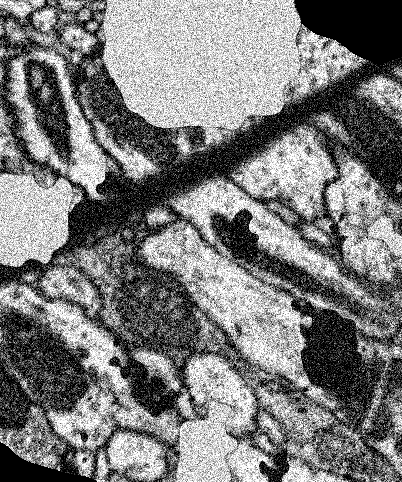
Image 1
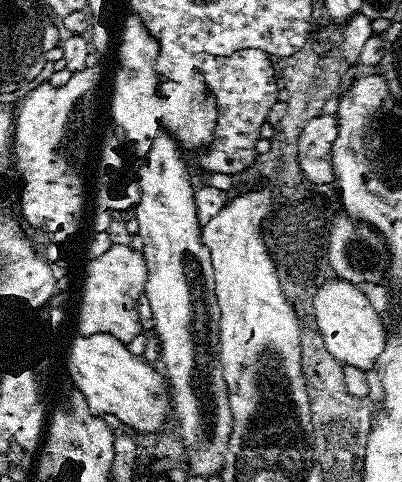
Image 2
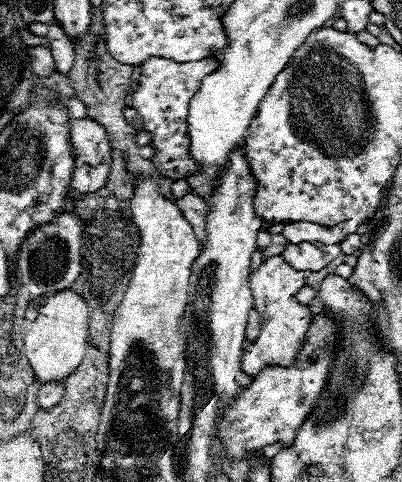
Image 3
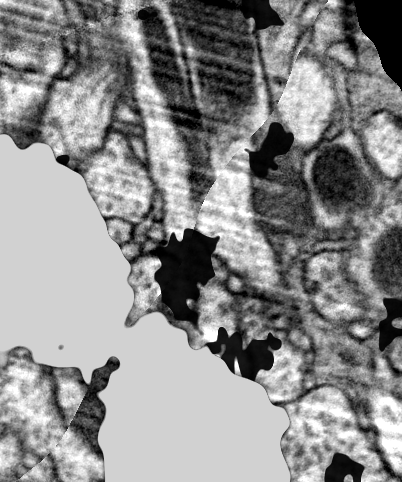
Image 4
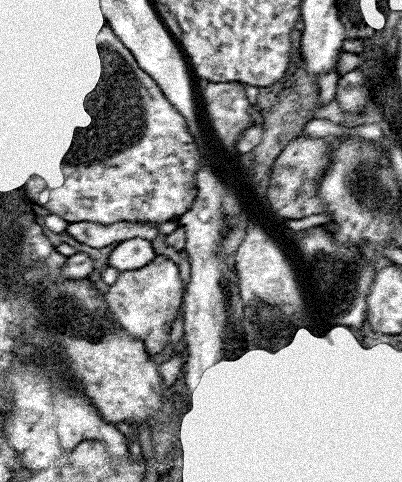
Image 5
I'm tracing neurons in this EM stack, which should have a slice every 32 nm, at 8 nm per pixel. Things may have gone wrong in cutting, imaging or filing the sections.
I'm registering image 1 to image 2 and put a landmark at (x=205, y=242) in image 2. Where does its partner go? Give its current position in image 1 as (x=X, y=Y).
(x=197, y=230)

